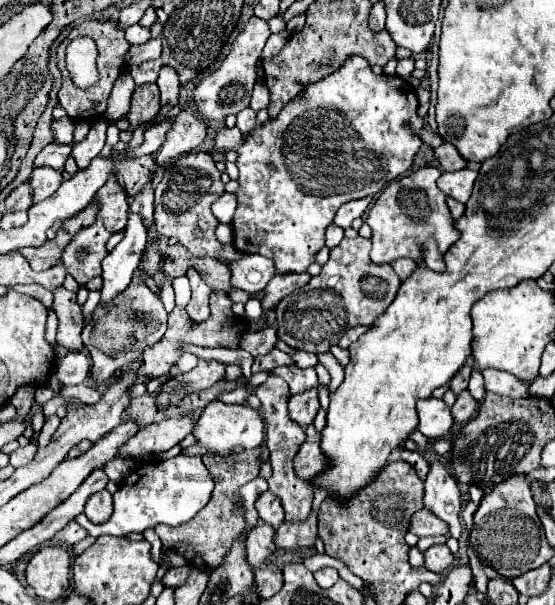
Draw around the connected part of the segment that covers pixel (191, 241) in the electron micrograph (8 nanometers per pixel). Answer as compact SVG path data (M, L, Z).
M188 153L164 169L162 181L156 185L156 199L154 199L154 219L156 219L156 231L164 237L176 237L180 245L184 245L190 253L200 257L222 257L228 259L228 263L242 259L246 253L236 253L236 247L232 243L222 245L214 229L218 225L218 219L212 215L212 203L224 193L224 183L220 181L220 171L216 169L216 161L210 153Z

